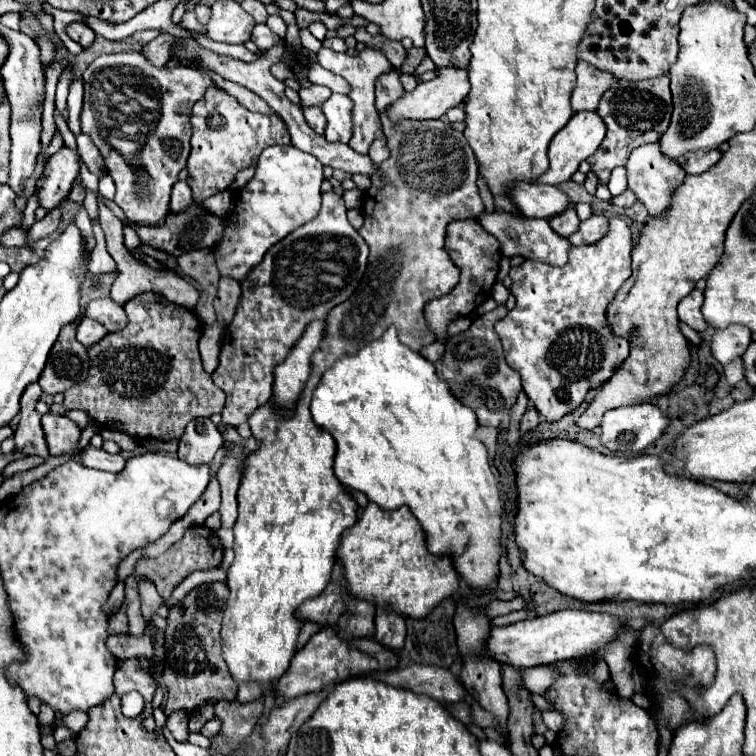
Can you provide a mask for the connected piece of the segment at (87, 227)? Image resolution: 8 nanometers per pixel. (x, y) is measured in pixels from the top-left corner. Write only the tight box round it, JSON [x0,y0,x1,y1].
[76,206,96,252]

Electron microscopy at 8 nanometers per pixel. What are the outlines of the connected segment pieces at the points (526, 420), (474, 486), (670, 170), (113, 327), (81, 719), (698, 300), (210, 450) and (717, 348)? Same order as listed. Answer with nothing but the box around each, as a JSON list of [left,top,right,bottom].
[[520,408,540,434],[310,326,504,592],[626,142,686,216],[86,298,128,332],[62,712,88,734],[678,290,708,334],[178,418,224,466],[712,324,750,364]]

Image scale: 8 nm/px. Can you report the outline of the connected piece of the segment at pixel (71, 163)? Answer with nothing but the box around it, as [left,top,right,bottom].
[38,146,80,210]

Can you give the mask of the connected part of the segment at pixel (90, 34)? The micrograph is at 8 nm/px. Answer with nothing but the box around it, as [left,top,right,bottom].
[66,22,96,48]

